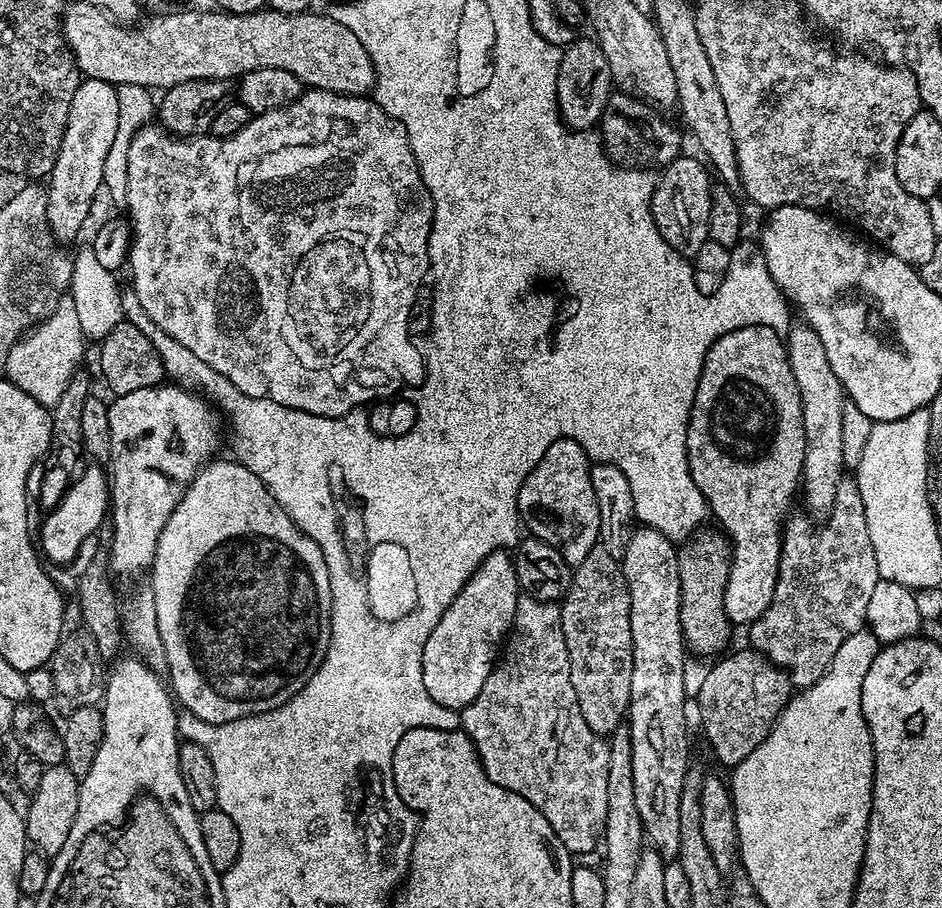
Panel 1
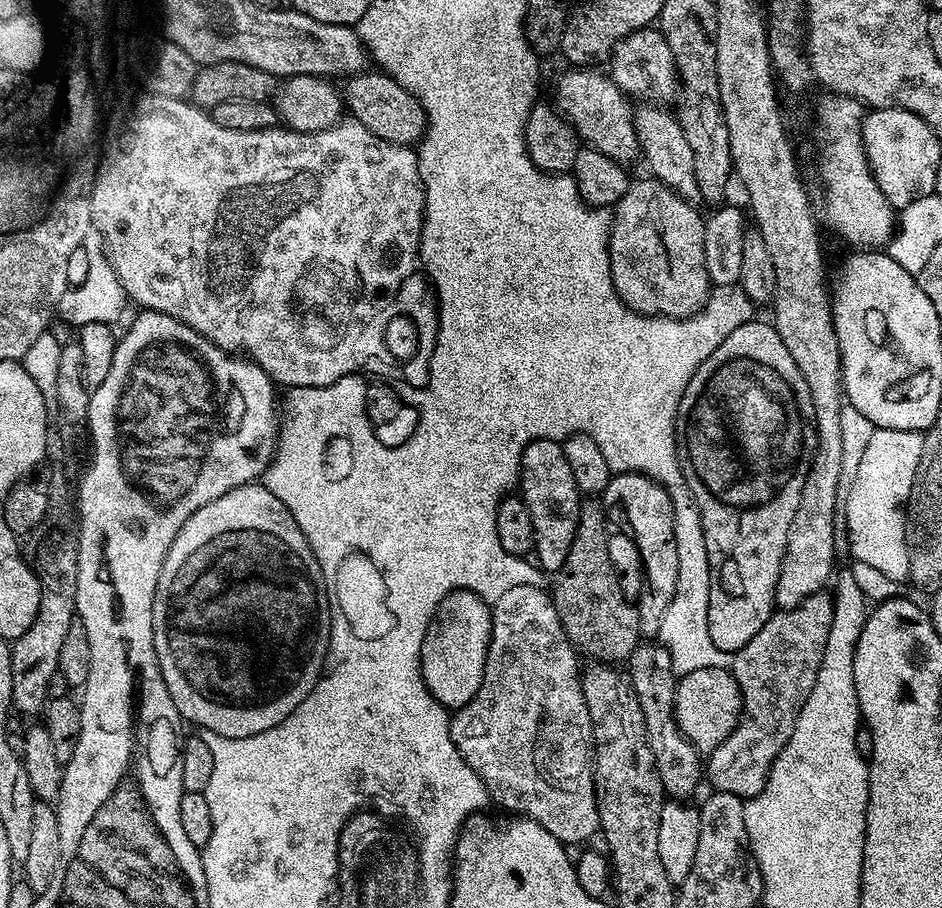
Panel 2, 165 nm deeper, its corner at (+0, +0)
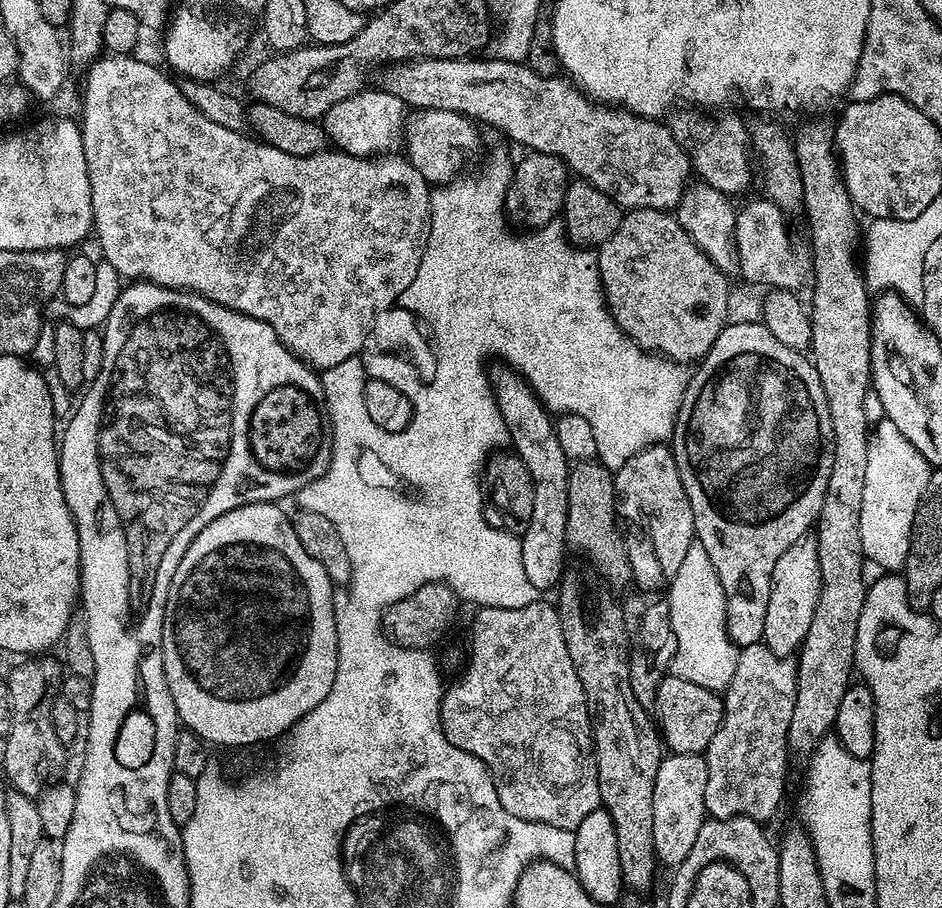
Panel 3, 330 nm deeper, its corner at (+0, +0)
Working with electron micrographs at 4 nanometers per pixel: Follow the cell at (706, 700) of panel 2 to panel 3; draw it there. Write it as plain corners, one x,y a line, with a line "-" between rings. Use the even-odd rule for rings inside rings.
671,674
665,676
658,686
654,720
669,753
699,756
707,752
714,734
718,734
723,717
723,699
717,693
706,690
704,686
686,682
686,678

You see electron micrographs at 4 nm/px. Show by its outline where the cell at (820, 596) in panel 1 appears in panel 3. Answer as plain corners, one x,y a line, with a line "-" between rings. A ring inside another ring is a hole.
762,642
739,649
738,666
734,666
734,678
730,678
728,687
722,693
724,717
720,729
718,734
714,734
708,751
703,753
708,767
706,810
709,817
725,820
745,816
751,820
768,822
775,814
776,807
784,796
784,779
788,776
788,735
790,718
794,715
795,697
795,659
774,654

